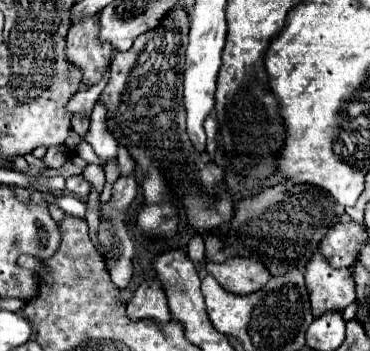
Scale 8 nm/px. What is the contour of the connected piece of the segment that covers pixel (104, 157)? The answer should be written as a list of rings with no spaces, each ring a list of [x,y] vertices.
[[[99,102],[93,108],[91,114],[91,126],[89,126],[89,134],[87,134],[87,142],[93,146],[95,154],[101,158],[101,166],[105,166],[109,160],[117,158],[117,150],[119,144],[115,142],[115,138],[111,138],[107,126],[105,126],[105,112],[103,106],[99,106]]]

